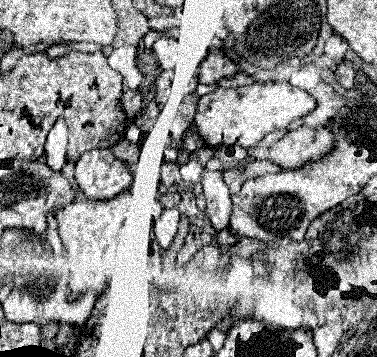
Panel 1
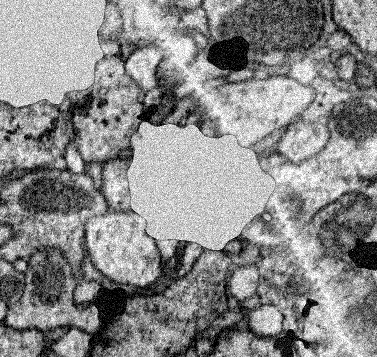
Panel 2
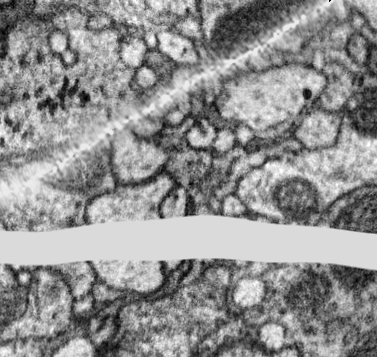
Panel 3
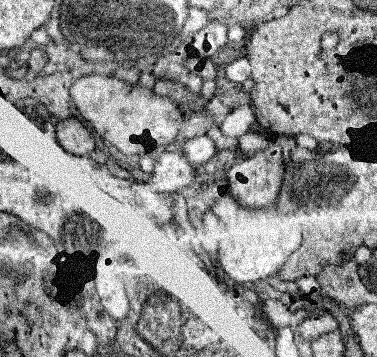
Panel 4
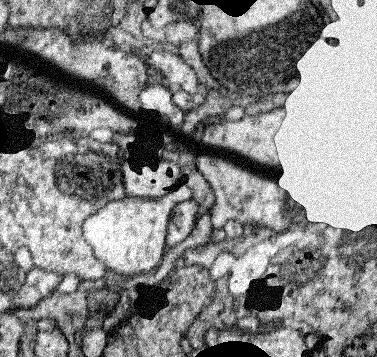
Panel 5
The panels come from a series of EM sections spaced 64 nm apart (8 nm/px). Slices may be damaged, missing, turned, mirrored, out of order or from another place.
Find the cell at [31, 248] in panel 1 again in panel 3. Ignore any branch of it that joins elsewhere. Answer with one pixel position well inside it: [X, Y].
[49, 313]

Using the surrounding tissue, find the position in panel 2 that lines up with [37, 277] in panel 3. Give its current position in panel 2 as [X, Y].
[33, 268]

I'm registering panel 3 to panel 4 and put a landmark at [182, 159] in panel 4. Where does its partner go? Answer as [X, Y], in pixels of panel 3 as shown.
[213, 138]

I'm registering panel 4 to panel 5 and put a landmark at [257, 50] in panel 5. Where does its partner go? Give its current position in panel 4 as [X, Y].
[130, 18]

